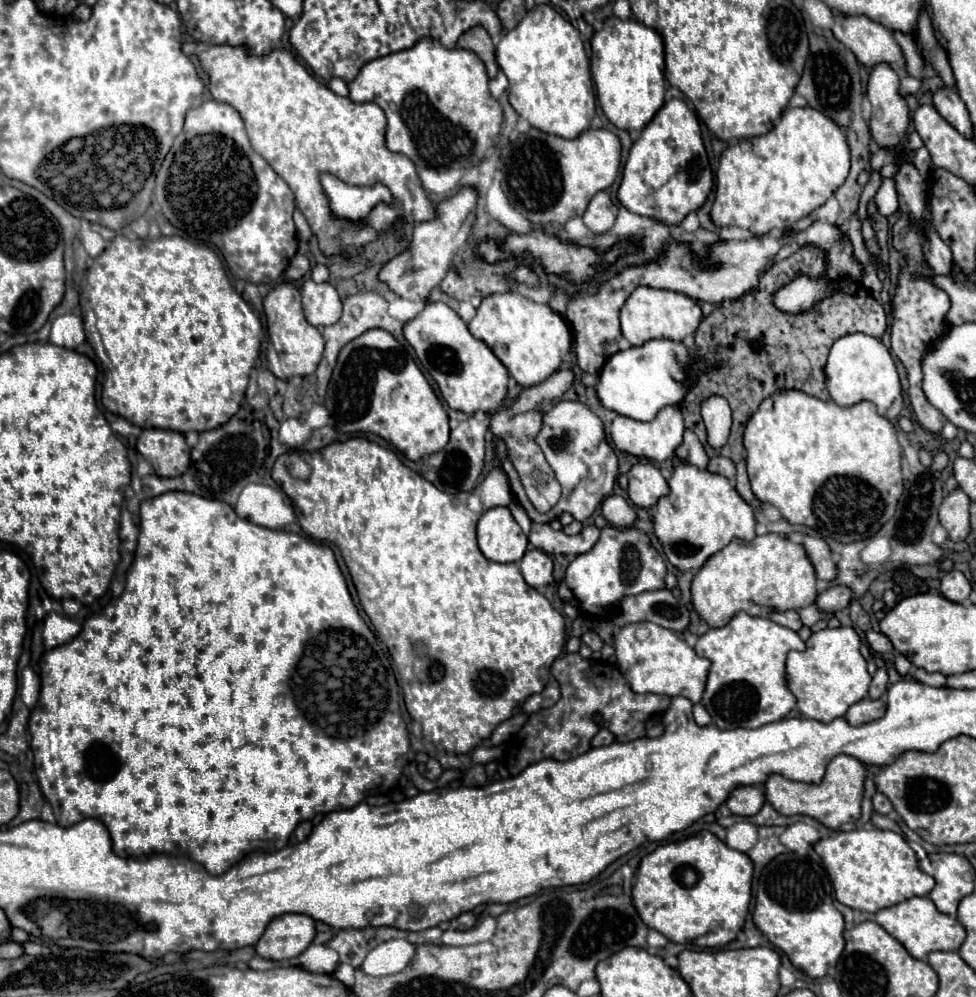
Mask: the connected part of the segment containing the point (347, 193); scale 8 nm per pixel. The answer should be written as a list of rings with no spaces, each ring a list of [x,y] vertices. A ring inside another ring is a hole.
[[[323,172],[319,180],[325,196],[329,198],[329,208],[333,216],[353,224],[365,222],[377,204],[393,202],[389,188],[381,182],[375,182],[371,186],[351,186],[327,172]]]

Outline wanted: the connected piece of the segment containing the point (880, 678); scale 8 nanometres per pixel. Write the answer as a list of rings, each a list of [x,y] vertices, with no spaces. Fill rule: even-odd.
[[[879,668],[873,676],[873,682],[871,682],[871,688],[869,688],[869,698],[877,700],[885,694],[885,690],[887,690],[887,672]]]

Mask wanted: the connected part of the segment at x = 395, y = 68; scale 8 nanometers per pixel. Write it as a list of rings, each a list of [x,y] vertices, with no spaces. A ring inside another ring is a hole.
[[[421,38],[413,48],[387,54],[367,62],[357,78],[349,82],[349,98],[353,102],[375,102],[387,114],[387,148],[405,154],[415,166],[433,170],[463,170],[483,160],[485,152],[493,146],[493,138],[501,132],[503,112],[499,102],[489,92],[485,64],[481,64],[475,52],[443,48],[437,40]]]

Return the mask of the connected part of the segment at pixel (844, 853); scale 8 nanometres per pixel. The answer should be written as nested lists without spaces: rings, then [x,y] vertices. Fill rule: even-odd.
[[[857,828],[839,832],[819,840],[815,852],[823,858],[827,874],[835,888],[835,898],[861,912],[879,912],[913,896],[929,896],[935,886],[935,878],[919,870],[917,856],[903,836],[891,830]]]

